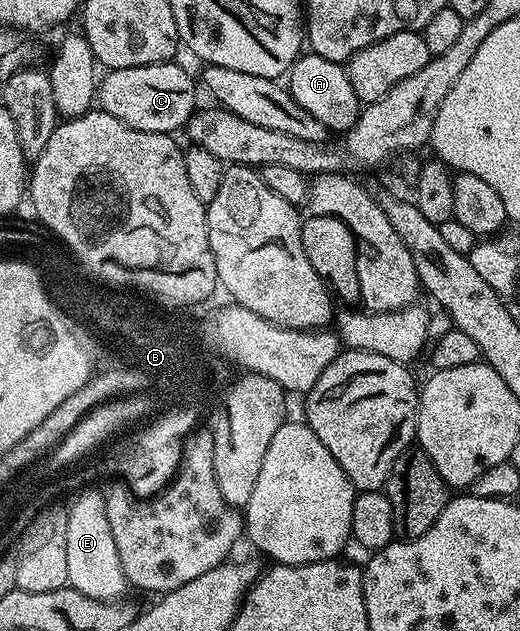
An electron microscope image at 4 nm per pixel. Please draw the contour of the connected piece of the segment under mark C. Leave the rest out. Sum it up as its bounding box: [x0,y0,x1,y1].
[97,60,197,135]

